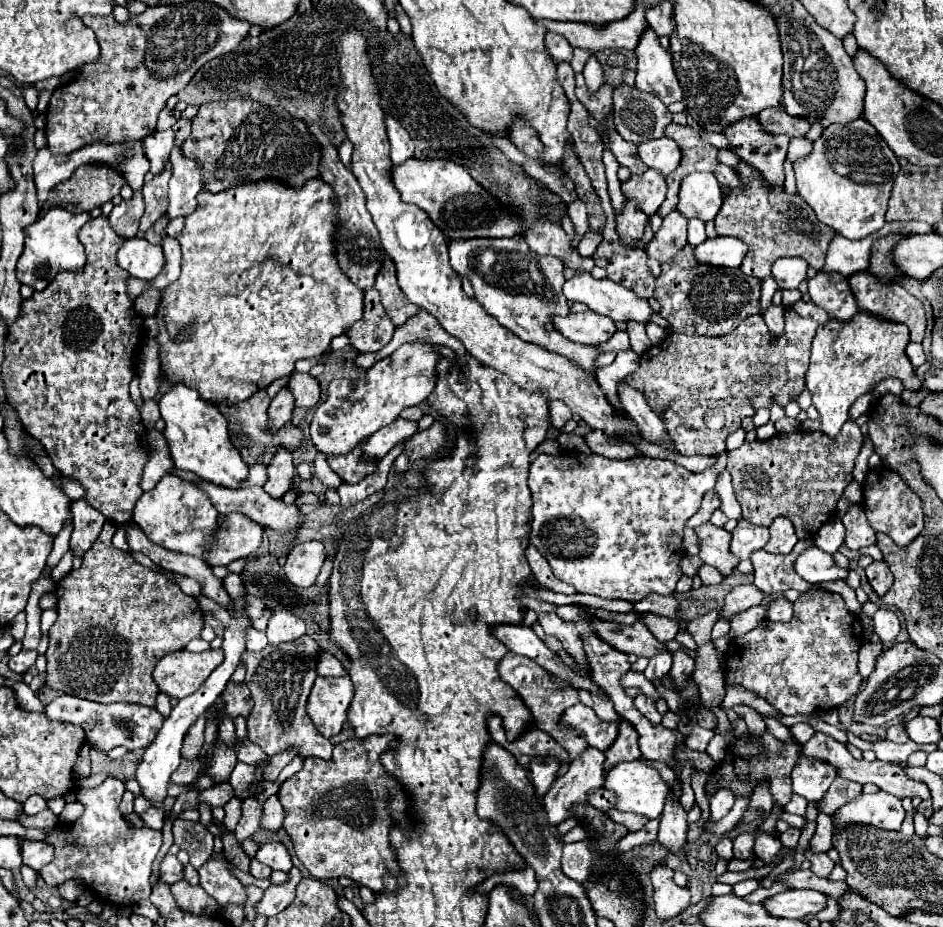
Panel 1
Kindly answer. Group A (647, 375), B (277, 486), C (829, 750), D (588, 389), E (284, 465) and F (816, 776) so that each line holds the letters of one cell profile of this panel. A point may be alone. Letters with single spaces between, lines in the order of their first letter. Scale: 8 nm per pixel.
A
B E
C
D
F

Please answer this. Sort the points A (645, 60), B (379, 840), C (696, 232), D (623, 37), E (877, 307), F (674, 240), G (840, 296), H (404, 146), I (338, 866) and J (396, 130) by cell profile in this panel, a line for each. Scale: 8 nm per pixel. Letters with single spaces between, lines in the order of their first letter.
A
B I
C
D
E
F
G
H J

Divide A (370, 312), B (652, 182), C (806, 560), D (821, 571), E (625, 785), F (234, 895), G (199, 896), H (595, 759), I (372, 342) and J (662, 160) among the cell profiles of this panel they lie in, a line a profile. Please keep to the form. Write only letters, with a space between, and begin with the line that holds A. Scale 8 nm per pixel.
A I
B
C D
E
F
G
H
J

